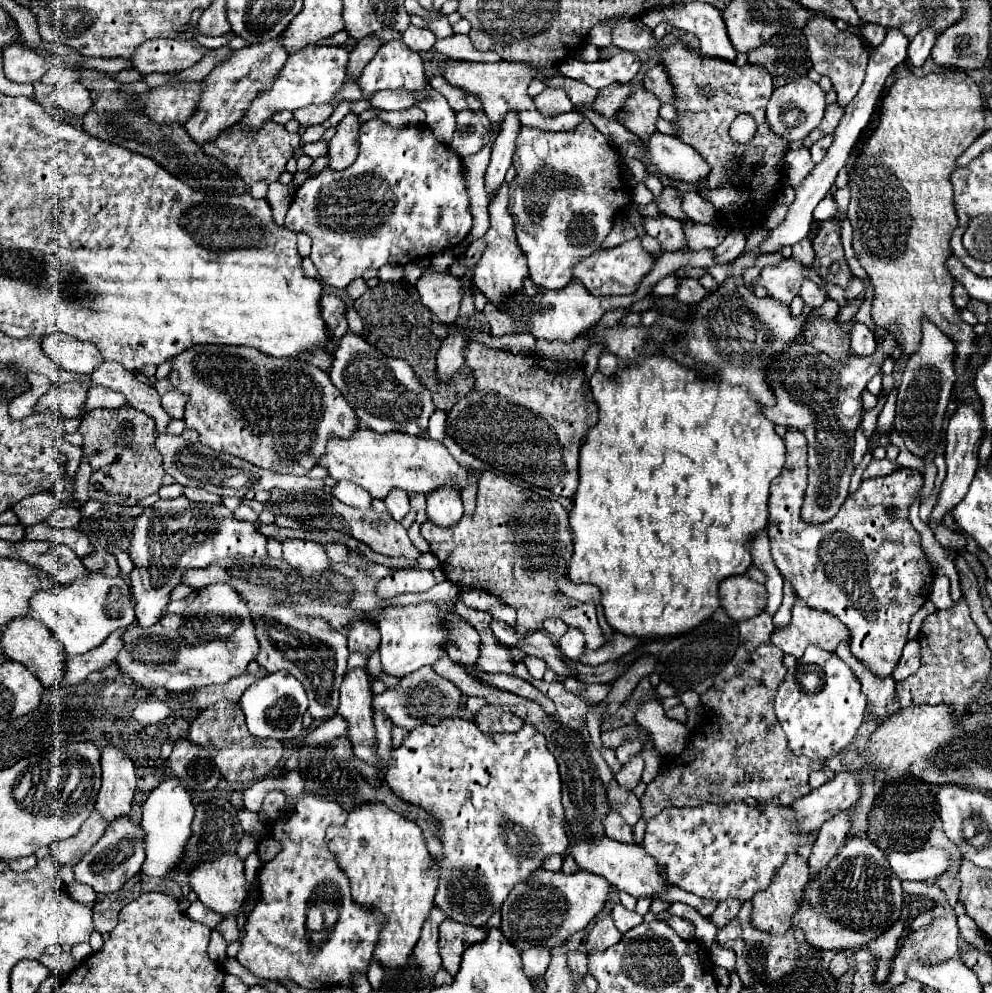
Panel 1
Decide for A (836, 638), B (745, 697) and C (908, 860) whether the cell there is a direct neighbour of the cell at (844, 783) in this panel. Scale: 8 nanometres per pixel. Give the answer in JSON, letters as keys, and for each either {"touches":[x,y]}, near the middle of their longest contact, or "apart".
{"A":"apart","B":{"touches":[801,797]},"C":"apart"}

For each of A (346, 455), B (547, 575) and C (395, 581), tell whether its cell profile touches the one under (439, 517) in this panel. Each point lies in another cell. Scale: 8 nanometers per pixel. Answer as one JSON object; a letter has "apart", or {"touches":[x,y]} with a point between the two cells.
{"A":{"touches":[445,485]},"B":{"touches":[444,528]},"C":"apart"}

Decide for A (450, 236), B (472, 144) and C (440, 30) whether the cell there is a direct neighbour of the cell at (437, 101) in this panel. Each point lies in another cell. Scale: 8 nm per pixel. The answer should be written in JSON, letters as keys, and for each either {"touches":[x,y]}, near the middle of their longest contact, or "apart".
{"A":{"touches":[435,135]},"B":{"touches":[454,130]},"C":"apart"}

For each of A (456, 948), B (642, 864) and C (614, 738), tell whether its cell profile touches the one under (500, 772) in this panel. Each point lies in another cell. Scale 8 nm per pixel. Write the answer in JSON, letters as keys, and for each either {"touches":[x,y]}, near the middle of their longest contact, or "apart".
{"A":{"touches":[465,923]},"B":{"touches":[568,846]},"C":"apart"}

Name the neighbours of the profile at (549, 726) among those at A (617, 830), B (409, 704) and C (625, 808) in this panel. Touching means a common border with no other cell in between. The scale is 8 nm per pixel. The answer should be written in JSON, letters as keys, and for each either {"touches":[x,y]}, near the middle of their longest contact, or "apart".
{"A":{"touches":[604,820]},"B":{"touches":[448,679]},"C":{"touches":[606,797]}}

